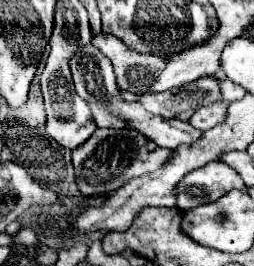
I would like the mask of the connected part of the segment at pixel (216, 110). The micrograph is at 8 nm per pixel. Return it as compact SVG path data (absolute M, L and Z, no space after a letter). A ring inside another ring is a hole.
M216 102L216 104L212 104L212 106L206 106L204 110L198 110L198 112L194 112L192 116L190 116L190 124L196 128L196 130L208 130L208 128L212 128L212 126L216 126L216 124L220 124L222 120L224 120L224 116L226 116L226 104L222 102Z

